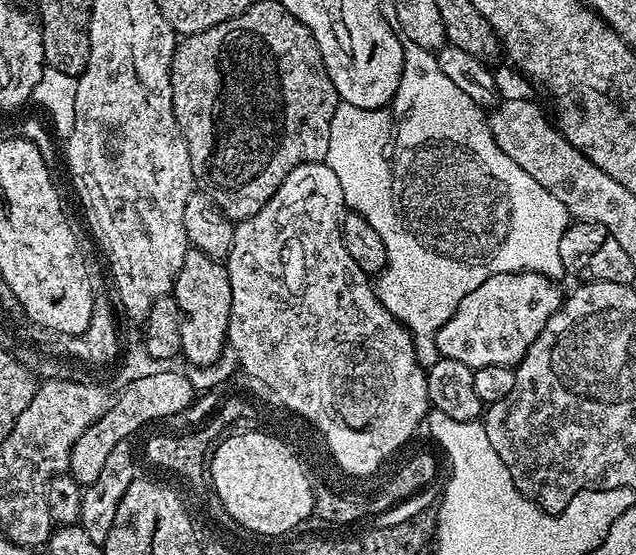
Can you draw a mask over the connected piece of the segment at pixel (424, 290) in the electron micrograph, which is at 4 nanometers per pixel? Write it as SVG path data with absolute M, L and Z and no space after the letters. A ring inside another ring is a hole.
M415 43L405 48L400 85L390 106L369 111L339 102L332 117L332 133L328 137L328 153L324 162L332 169L332 173L336 173L336 177L340 177L340 189L344 189L347 208L365 217L368 225L372 225L372 229L380 233L380 241L384 241L386 246L386 268L376 279L378 300L384 305L384 309L388 309L388 313L392 313L406 326L410 336L419 344L433 344L434 333L441 329L448 317L452 317L452 313L456 313L456 305L460 305L460 301L464 301L464 297L472 293L472 289L484 285L488 277L496 277L496 273L535 271L555 281L563 278L560 237L564 237L566 228L572 222L570 212L564 205L560 205L560 201L556 201L556 197L552 197L552 193L548 193L548 189L544 189L544 185L537 183L533 177L528 177L528 173L524 173L524 169L520 169L520 165L516 165L516 161L512 161L512 157L508 157L508 153L504 153L500 145L496 145L483 108L472 101L472 97L468 97L468 93L464 93L464 89L460 89L460 85L456 85L452 77L448 77L448 73L441 71L434 51L425 51Z

